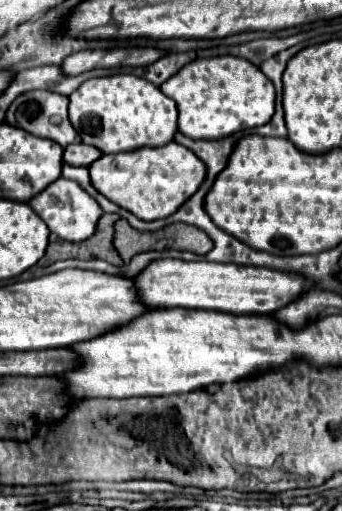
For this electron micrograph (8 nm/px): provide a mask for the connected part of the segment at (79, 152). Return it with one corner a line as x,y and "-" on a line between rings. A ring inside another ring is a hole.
77,143
77,145
69,145
65,147
63,153
63,161
67,165
75,165
75,167
89,167
93,161
97,161
103,153
99,149
95,149
93,145
85,145
85,143

